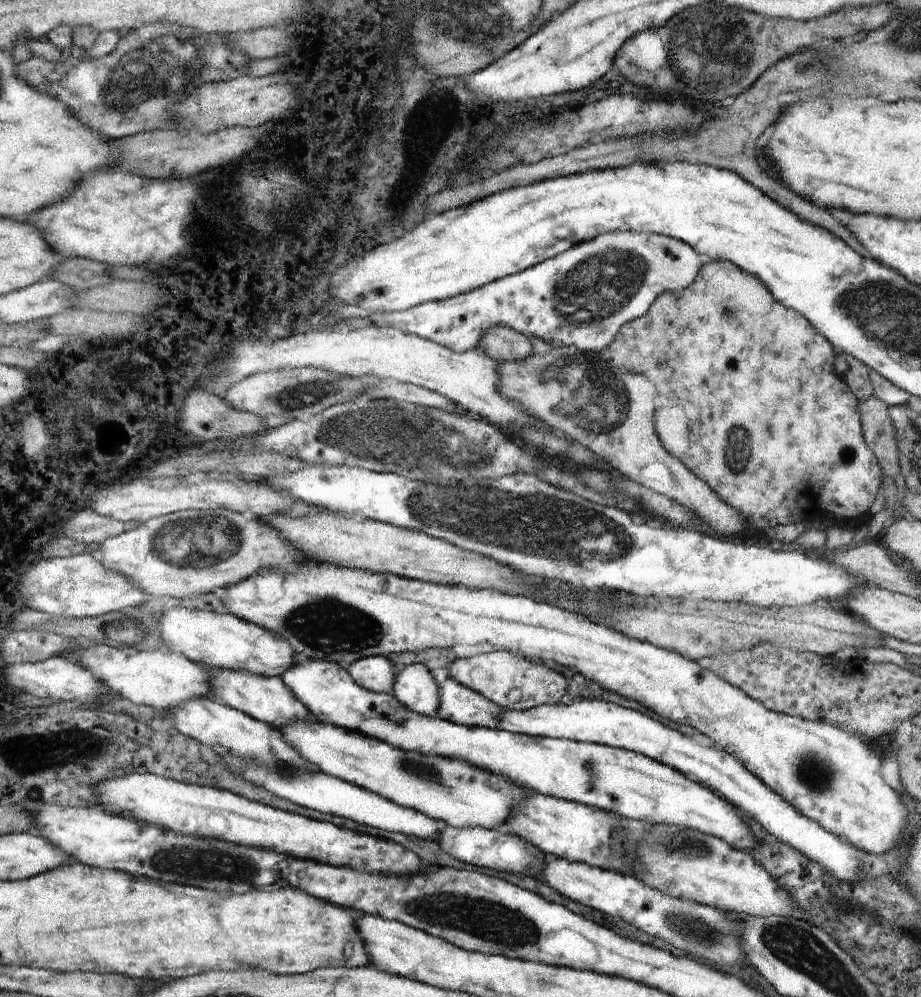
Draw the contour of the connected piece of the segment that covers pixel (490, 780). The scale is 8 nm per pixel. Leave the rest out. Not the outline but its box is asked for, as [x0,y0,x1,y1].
[279,718,531,829]

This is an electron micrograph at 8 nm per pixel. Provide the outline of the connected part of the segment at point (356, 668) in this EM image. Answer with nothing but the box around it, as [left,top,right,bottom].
[347,657,394,693]

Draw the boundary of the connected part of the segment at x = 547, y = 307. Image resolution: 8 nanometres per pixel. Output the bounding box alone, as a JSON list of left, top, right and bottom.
[366,231,701,352]

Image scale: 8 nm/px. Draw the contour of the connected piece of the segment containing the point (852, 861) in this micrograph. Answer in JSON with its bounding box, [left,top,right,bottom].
[498,698,866,882]

